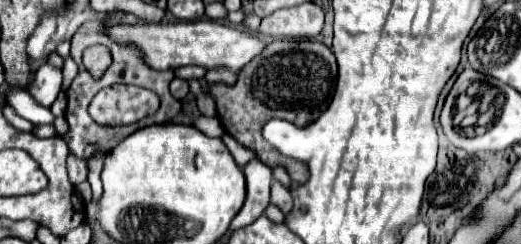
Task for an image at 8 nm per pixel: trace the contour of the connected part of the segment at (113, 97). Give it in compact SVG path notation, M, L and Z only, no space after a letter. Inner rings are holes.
M111 85L101 89L91 105L89 115L103 127L121 127L155 115L161 101L157 93L135 85Z

